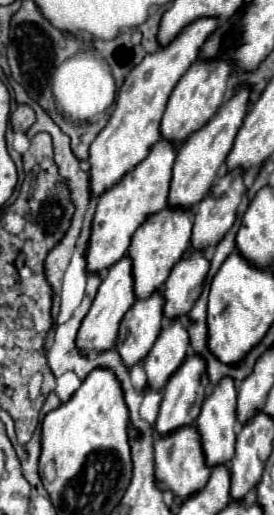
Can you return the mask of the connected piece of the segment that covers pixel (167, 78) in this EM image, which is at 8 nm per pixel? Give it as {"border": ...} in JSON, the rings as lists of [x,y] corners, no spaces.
{"border":[[[200,17],[186,25],[166,47],[160,47],[154,53],[148,53],[142,63],[138,63],[128,79],[124,79],[124,85],[118,91],[116,109],[108,121],[108,125],[100,131],[100,135],[94,139],[90,147],[90,189],[92,193],[104,193],[114,185],[114,181],[120,181],[146,153],[150,153],[150,147],[154,141],[162,137],[160,133],[160,121],[168,103],[168,97],[172,89],[176,87],[178,79],[186,73],[186,69],[200,57],[202,45],[216,33],[220,25],[218,17]]]}

